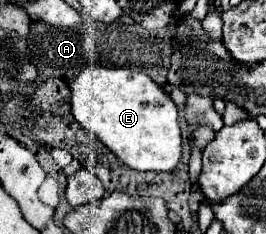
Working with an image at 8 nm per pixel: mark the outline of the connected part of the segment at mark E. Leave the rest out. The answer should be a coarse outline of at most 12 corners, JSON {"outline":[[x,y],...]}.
{"outline":[[86,67],[70,111],[136,171],[182,157],[178,109],[132,69]]}

